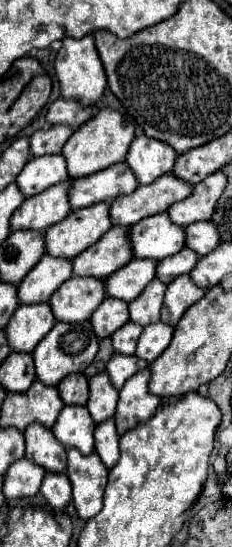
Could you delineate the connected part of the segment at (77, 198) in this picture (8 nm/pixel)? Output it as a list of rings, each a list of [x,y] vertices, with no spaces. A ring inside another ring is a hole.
[[[115,163],[109,171],[99,171],[97,175],[89,175],[89,179],[73,181],[69,191],[71,207],[81,209],[101,201],[113,201],[119,195],[133,193],[137,189],[137,177],[127,163]]]

